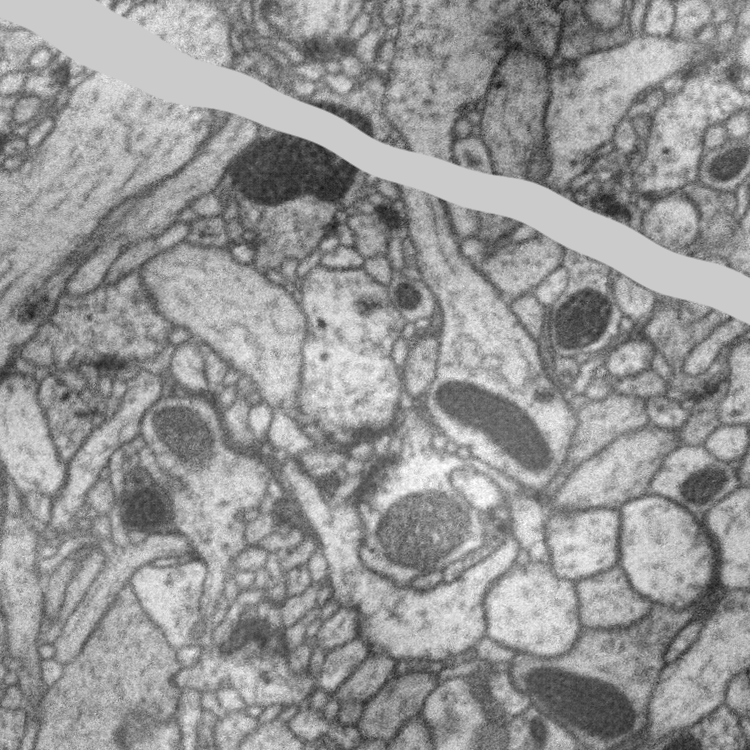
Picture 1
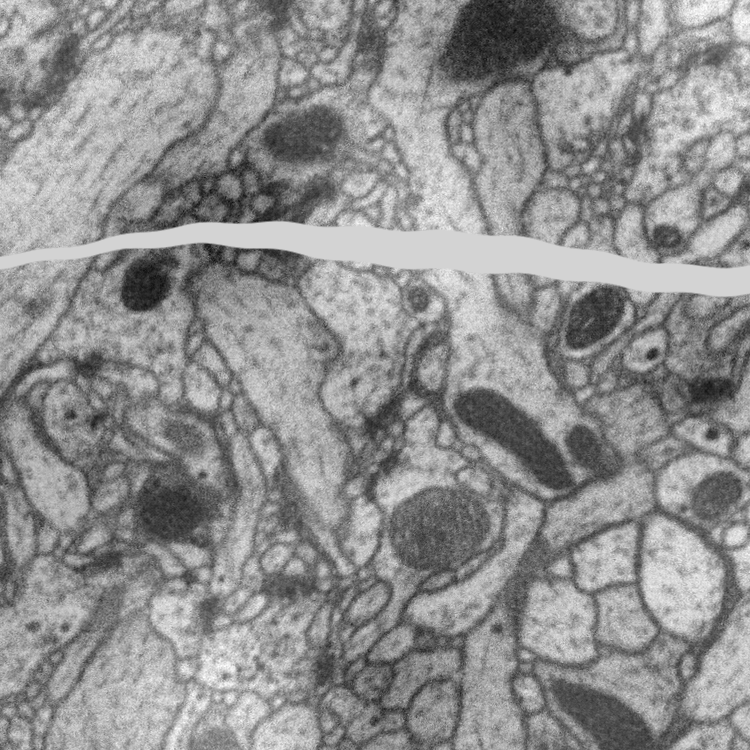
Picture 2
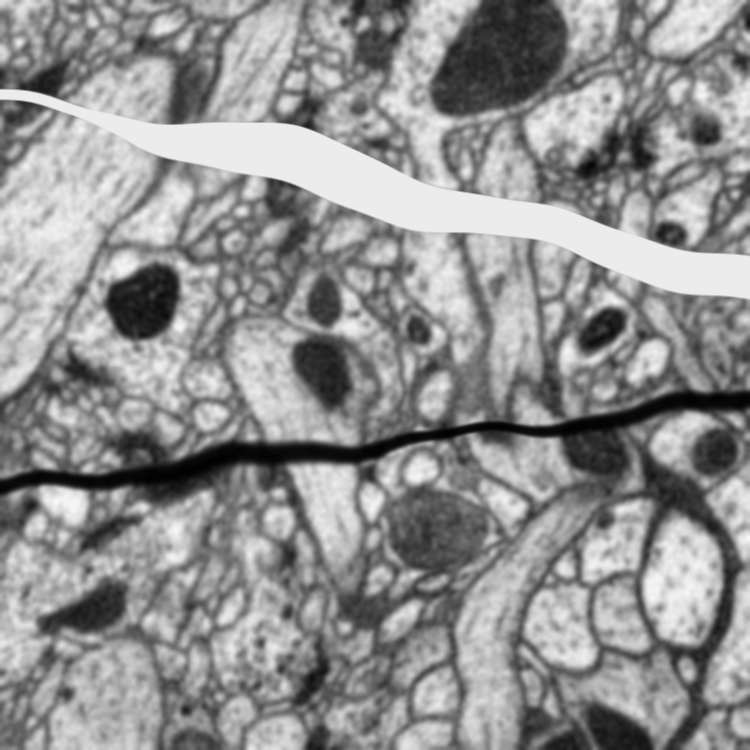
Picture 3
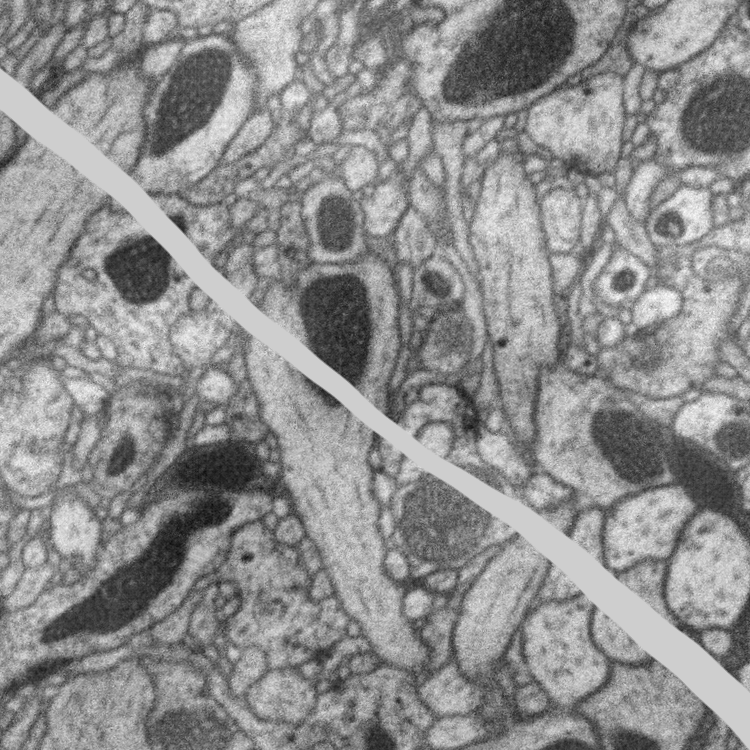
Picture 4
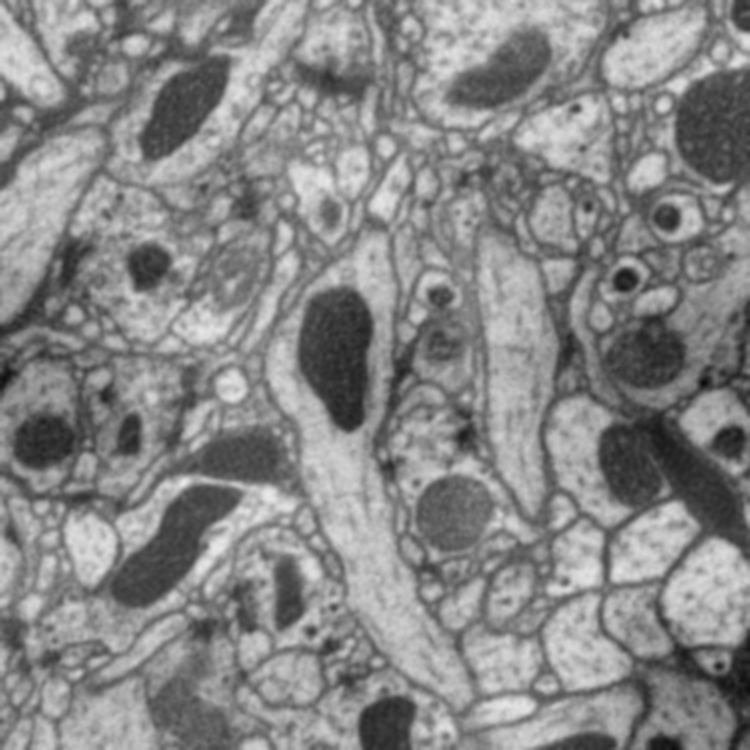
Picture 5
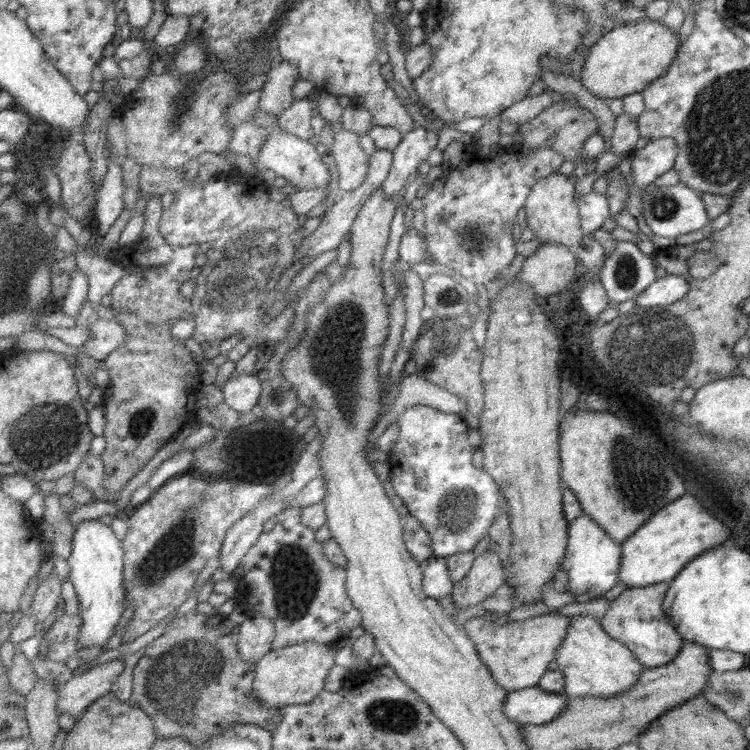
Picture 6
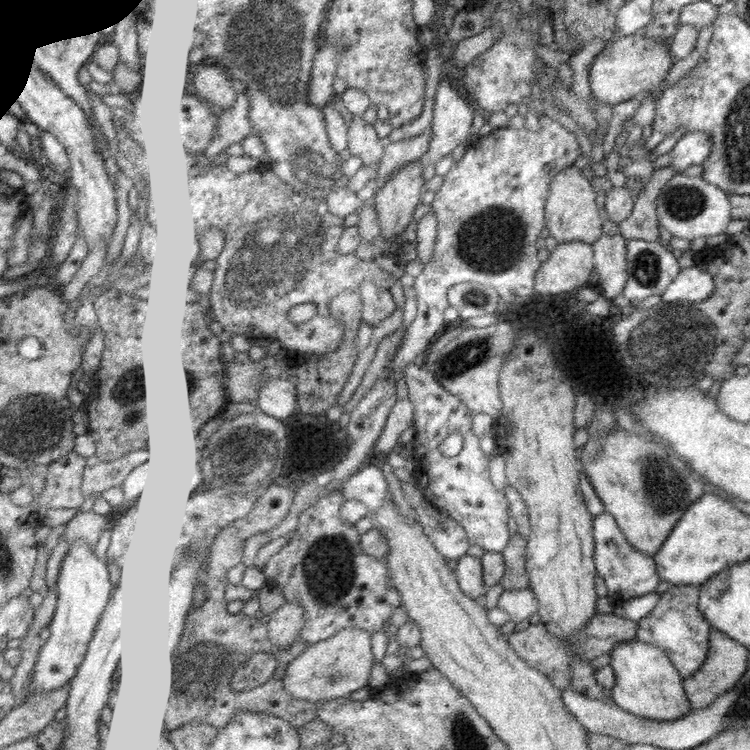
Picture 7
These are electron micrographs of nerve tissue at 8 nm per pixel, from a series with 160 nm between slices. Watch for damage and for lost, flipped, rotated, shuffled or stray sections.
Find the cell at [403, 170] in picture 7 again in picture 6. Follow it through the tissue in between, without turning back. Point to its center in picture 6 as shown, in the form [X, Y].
[334, 370]

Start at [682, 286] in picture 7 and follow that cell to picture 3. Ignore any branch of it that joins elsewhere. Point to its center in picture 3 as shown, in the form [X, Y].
[652, 358]

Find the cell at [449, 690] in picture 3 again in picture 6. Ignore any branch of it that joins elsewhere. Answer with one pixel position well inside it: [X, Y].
[516, 655]

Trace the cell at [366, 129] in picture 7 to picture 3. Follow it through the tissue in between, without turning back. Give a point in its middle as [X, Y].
[350, 230]

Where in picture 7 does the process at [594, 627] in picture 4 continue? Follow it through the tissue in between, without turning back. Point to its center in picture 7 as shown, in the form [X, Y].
[677, 628]

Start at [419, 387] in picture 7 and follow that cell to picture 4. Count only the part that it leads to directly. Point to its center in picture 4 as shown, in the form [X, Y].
[440, 523]

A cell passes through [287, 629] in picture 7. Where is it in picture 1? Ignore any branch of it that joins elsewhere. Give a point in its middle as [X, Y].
[229, 732]

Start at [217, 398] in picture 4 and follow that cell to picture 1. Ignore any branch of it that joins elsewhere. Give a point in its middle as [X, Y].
[187, 368]

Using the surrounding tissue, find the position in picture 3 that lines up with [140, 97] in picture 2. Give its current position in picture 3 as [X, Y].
[143, 102]

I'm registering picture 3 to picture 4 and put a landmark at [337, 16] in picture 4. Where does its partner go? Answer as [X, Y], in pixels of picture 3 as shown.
[332, 9]

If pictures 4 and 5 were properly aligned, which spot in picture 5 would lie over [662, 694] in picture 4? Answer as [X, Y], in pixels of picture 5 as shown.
[673, 680]

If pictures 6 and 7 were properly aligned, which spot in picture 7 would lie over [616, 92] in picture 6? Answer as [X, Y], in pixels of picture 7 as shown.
[636, 93]

